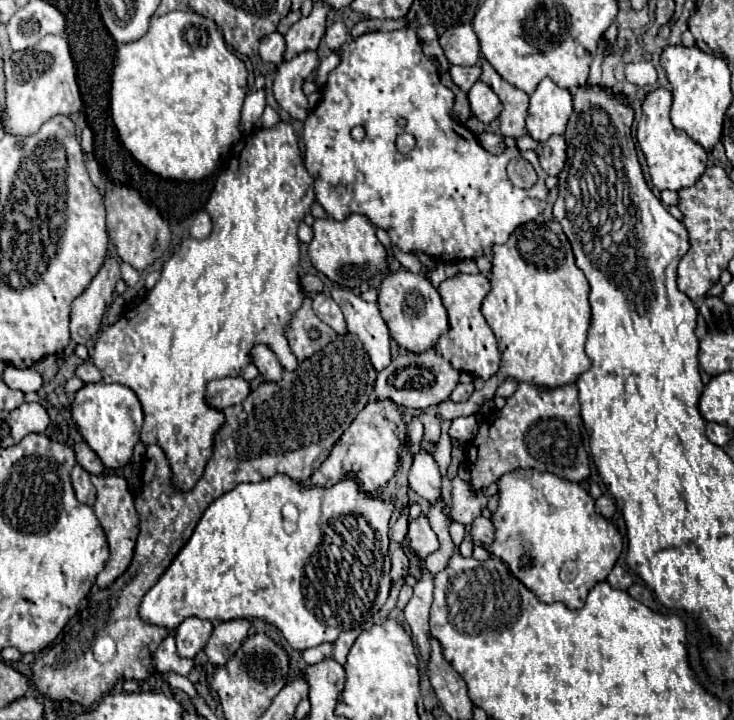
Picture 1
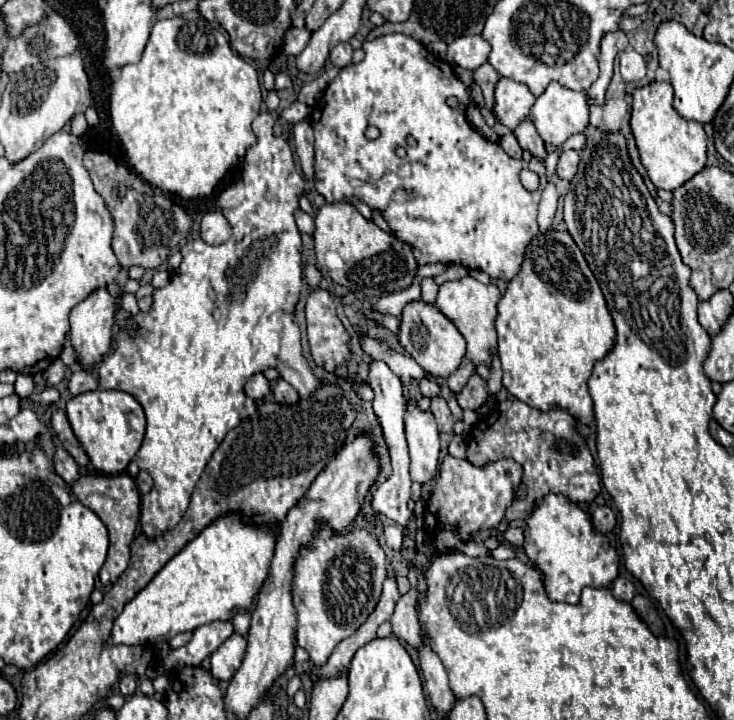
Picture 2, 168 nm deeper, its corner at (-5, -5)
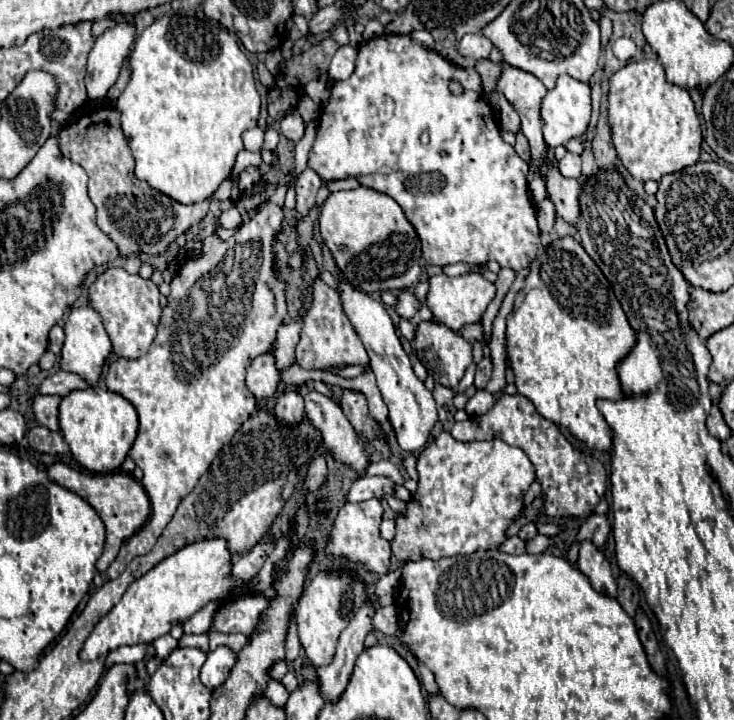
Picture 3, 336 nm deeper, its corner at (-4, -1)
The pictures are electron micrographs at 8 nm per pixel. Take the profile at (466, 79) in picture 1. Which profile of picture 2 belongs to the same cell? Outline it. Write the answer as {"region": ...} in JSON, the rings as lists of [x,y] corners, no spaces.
{"region":[[[483,63],[479,69],[475,69],[475,75],[473,77],[479,83],[479,87],[483,89],[485,105],[489,109],[493,109],[493,91],[495,91],[495,85],[497,85],[497,81],[499,81],[501,75],[497,75],[497,71],[489,63]]]}

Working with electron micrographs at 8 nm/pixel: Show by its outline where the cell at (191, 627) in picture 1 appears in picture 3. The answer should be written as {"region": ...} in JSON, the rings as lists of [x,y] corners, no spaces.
{"region":[[[240,597],[216,611],[210,631],[244,633],[246,637],[250,637],[266,607],[268,601],[264,597]]]}

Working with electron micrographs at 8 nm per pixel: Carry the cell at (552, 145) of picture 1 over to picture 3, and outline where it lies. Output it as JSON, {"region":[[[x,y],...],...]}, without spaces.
{"region":[[[566,153],[560,161],[558,161],[558,169],[564,177],[580,177],[580,155],[576,153]]]}

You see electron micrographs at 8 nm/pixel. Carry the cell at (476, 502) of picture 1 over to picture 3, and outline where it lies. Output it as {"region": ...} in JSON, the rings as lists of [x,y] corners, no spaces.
{"region":[[[442,433],[440,437],[436,437],[418,457],[418,491],[412,495],[412,499],[408,501],[408,511],[404,517],[398,517],[396,519],[396,537],[392,539],[392,553],[408,563],[408,561],[416,561],[416,559],[442,559],[442,557],[454,557],[454,555],[468,555],[468,553],[474,553],[474,551],[488,551],[488,549],[496,549],[506,537],[504,537],[504,531],[506,527],[512,523],[512,519],[520,513],[522,509],[522,499],[528,491],[528,487],[532,485],[534,481],[534,465],[530,463],[530,459],[526,457],[526,453],[518,447],[512,447],[512,445],[506,445],[504,441],[500,439],[490,439],[490,441],[476,441],[476,443],[460,443],[456,439],[452,439],[450,433]]]}

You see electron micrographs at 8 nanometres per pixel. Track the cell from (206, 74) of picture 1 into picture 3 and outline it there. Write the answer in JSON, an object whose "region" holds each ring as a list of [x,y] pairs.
{"region":[[[174,13],[174,15],[164,15],[160,19],[156,19],[150,27],[146,27],[142,31],[142,35],[136,39],[136,45],[132,49],[132,59],[130,59],[130,79],[128,85],[124,87],[124,91],[118,95],[118,99],[114,99],[114,107],[120,113],[120,123],[122,123],[122,131],[128,139],[130,151],[134,155],[136,161],[136,177],[142,181],[148,181],[150,187],[166,193],[168,197],[176,199],[178,203],[196,203],[202,199],[208,199],[218,185],[230,175],[236,155],[244,149],[242,143],[242,133],[252,129],[258,121],[260,115],[260,93],[256,91],[256,83],[254,83],[254,71],[252,71],[252,63],[248,61],[248,57],[240,51],[236,37],[222,25],[210,21],[210,19],[198,19],[194,15],[182,15],[182,13]]]}

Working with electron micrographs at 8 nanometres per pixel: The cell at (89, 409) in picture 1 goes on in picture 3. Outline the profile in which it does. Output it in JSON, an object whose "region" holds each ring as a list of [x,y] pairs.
{"region":[[[86,387],[82,391],[72,391],[62,397],[60,431],[74,459],[84,469],[94,473],[110,473],[120,469],[136,439],[138,413],[134,405],[120,393],[108,391],[104,387]]]}

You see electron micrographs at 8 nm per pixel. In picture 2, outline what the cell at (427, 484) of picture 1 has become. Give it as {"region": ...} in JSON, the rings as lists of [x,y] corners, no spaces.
{"region":[[[415,399],[405,401],[405,435],[411,455],[411,479],[429,481],[439,467],[439,431],[431,411],[421,411]]]}

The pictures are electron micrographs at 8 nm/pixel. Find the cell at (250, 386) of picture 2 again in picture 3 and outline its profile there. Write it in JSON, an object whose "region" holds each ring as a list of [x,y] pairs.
{"region":[[[272,351],[268,355],[260,355],[252,361],[246,375],[246,387],[256,399],[266,399],[276,393],[276,387],[280,383],[280,373],[274,367],[274,355]]]}

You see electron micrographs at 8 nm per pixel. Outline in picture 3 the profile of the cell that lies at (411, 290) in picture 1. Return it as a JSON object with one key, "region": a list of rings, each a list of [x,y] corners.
{"region":[[[420,321],[416,327],[416,355],[426,367],[428,375],[432,375],[440,385],[458,389],[458,381],[472,363],[472,345],[456,331],[448,331],[448,327],[444,327],[440,321]]]}

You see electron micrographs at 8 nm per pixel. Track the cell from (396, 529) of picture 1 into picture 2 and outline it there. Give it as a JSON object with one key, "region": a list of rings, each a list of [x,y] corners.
{"region":[[[389,525],[385,527],[385,541],[391,549],[399,551],[401,549],[401,541],[403,541],[403,529],[397,525]]]}

